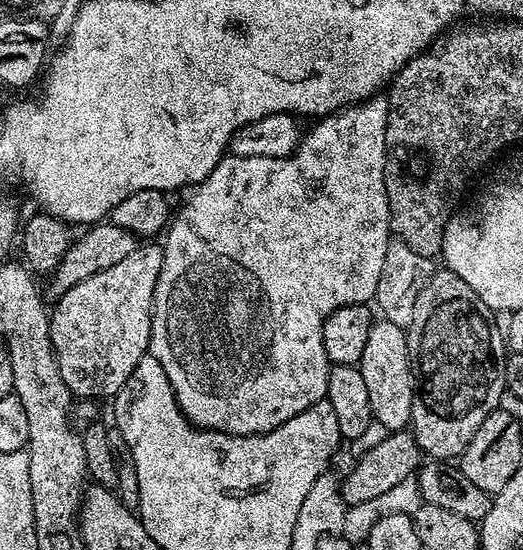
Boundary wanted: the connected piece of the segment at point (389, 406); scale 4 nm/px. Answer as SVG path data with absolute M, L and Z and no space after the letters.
M385 318L372 322L365 350L361 353L357 366L369 389L372 420L378 426L380 423L384 427L382 430L387 433L404 430L411 421L415 392L406 330L391 324Z

